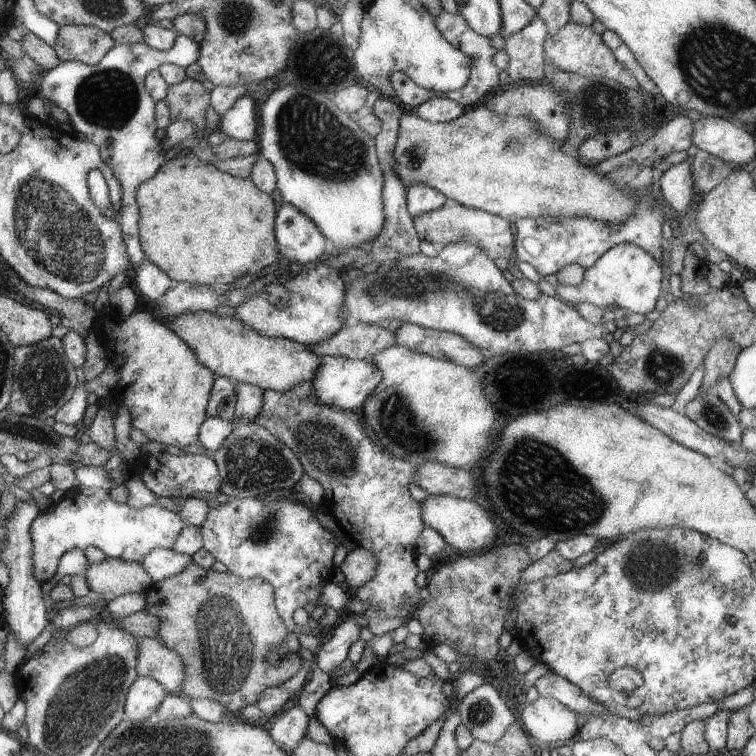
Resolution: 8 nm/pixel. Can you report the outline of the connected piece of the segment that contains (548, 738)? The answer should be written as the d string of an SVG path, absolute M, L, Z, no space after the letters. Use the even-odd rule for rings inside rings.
M520 694L520 701L525 707L518 720L523 720L538 746L569 744L577 738L582 719L575 712L557 700L542 695L534 703L528 703L523 696Z

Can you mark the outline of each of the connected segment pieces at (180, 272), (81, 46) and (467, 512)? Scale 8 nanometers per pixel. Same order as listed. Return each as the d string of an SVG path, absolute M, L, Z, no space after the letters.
M178 155L177 157L164 163L162 167L156 171L156 174L146 183L142 183L137 192L140 223L139 223L139 236L141 238L143 251L147 254L147 260L163 269L172 282L184 281L191 285L206 285L209 287L222 286L222 284L231 284L234 280L260 272L262 268L278 261L280 252L278 251L278 240L275 236L276 219L278 213L276 212L276 204L272 200L272 195L264 194L264 191L250 179L243 179L240 177L232 176L231 174L222 172L217 169L212 163L203 161L198 157L190 155Z
M64 25L54 50L62 61L80 61L87 65L100 62L116 46L111 33L96 27Z
M423 495L422 496L422 519L426 527L437 530L448 546L466 554L466 552L478 552L494 540L496 536L496 524L488 518L488 514L476 506L476 502L470 499L461 499L450 495Z

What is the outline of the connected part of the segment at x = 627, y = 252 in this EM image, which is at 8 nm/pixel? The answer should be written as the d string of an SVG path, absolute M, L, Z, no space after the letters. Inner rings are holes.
M624 243L612 247L594 266L587 268L580 284L568 286L559 283L555 291L569 305L576 307L580 303L590 303L605 310L608 306L614 306L646 315L654 309L664 275L660 268L660 261L639 246Z

